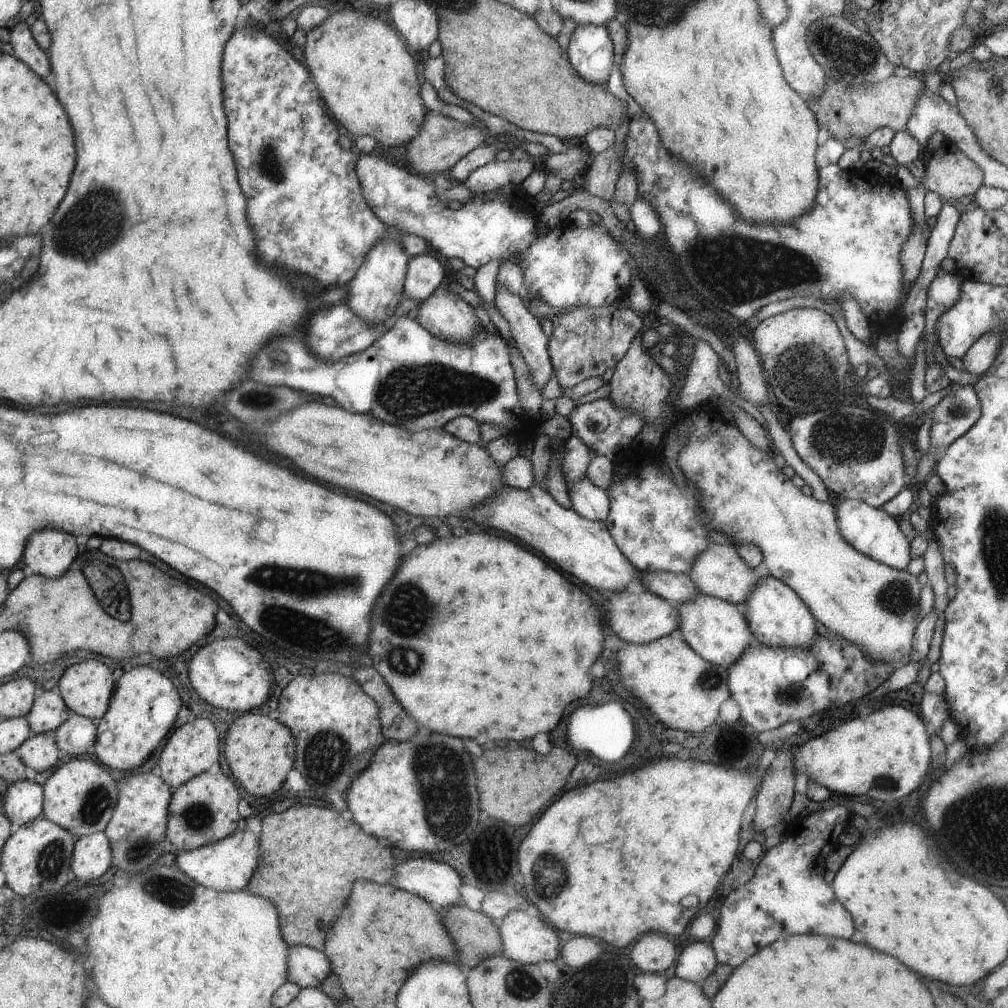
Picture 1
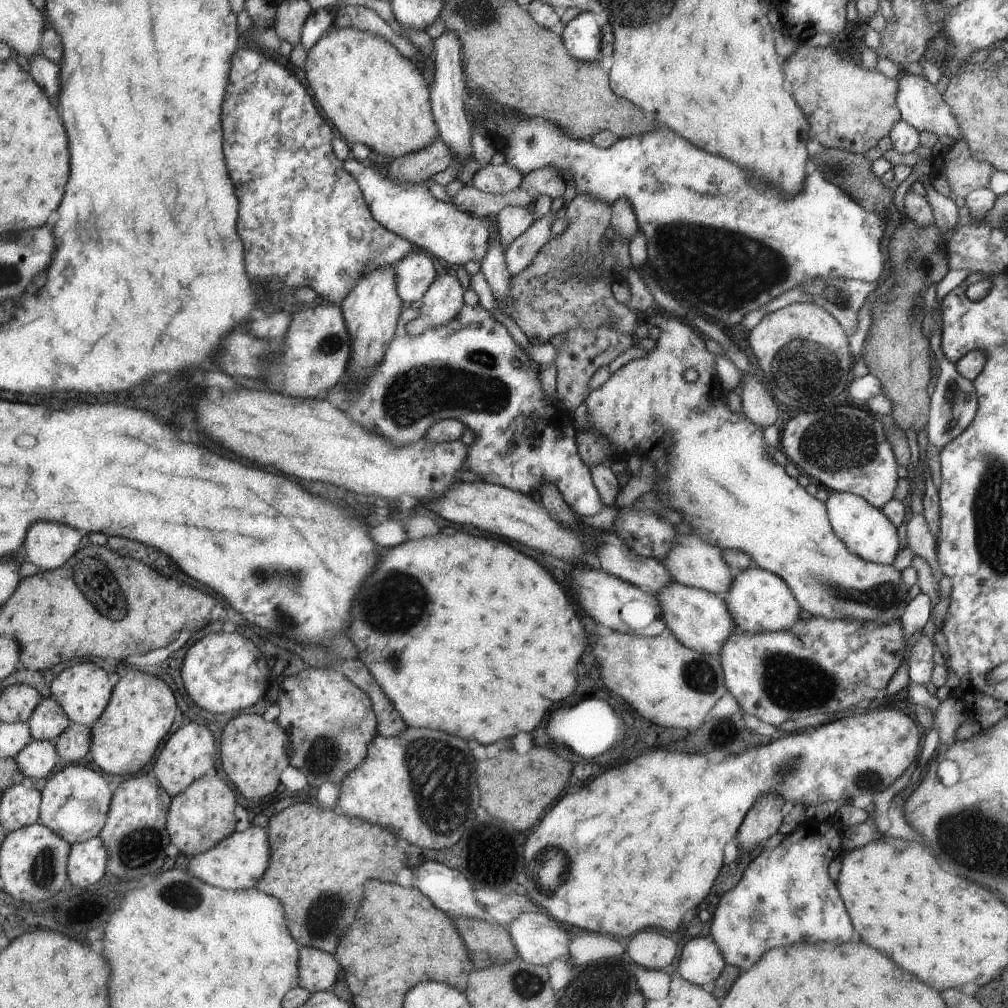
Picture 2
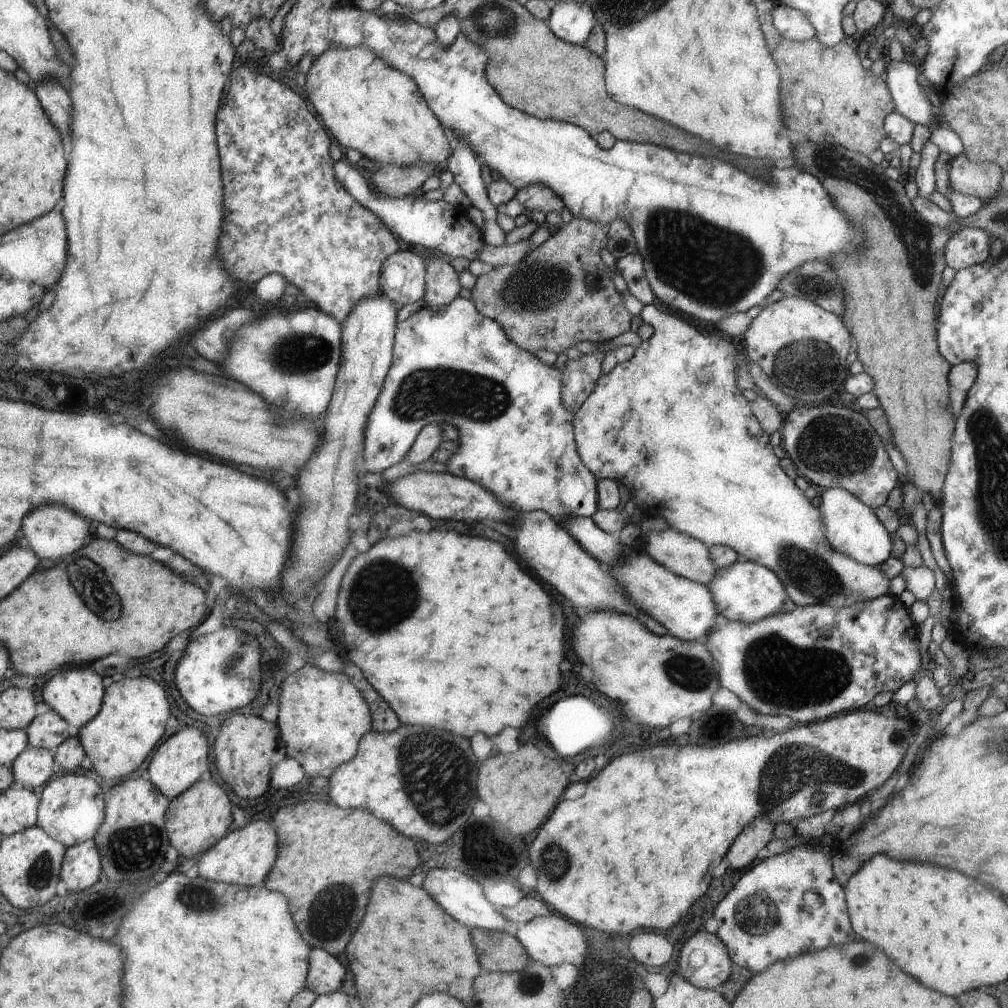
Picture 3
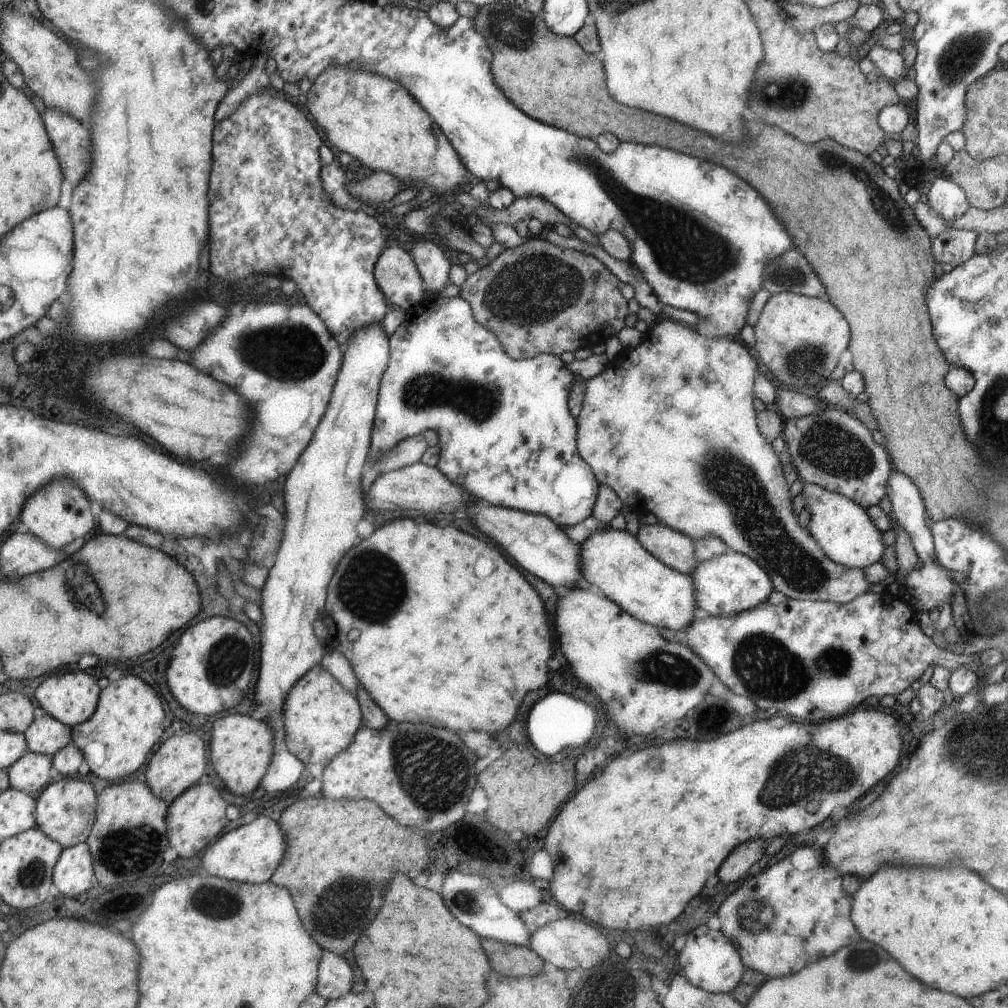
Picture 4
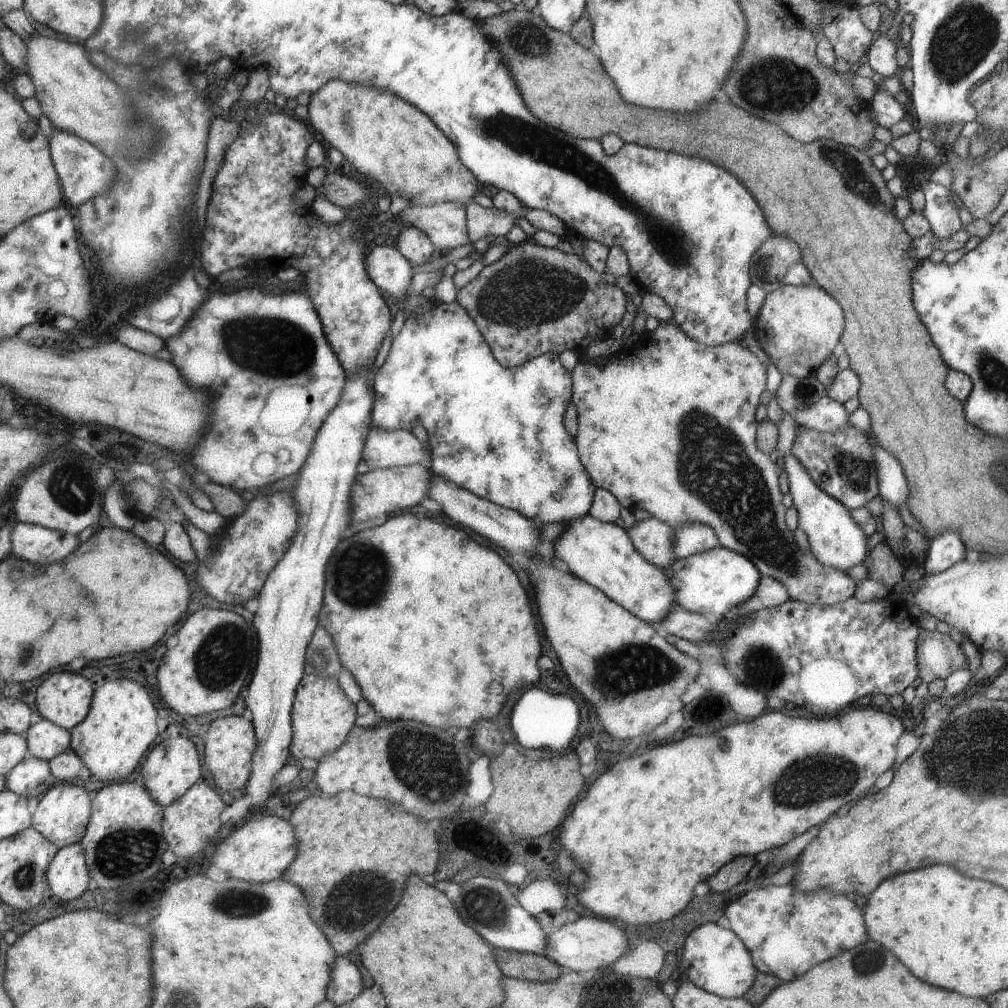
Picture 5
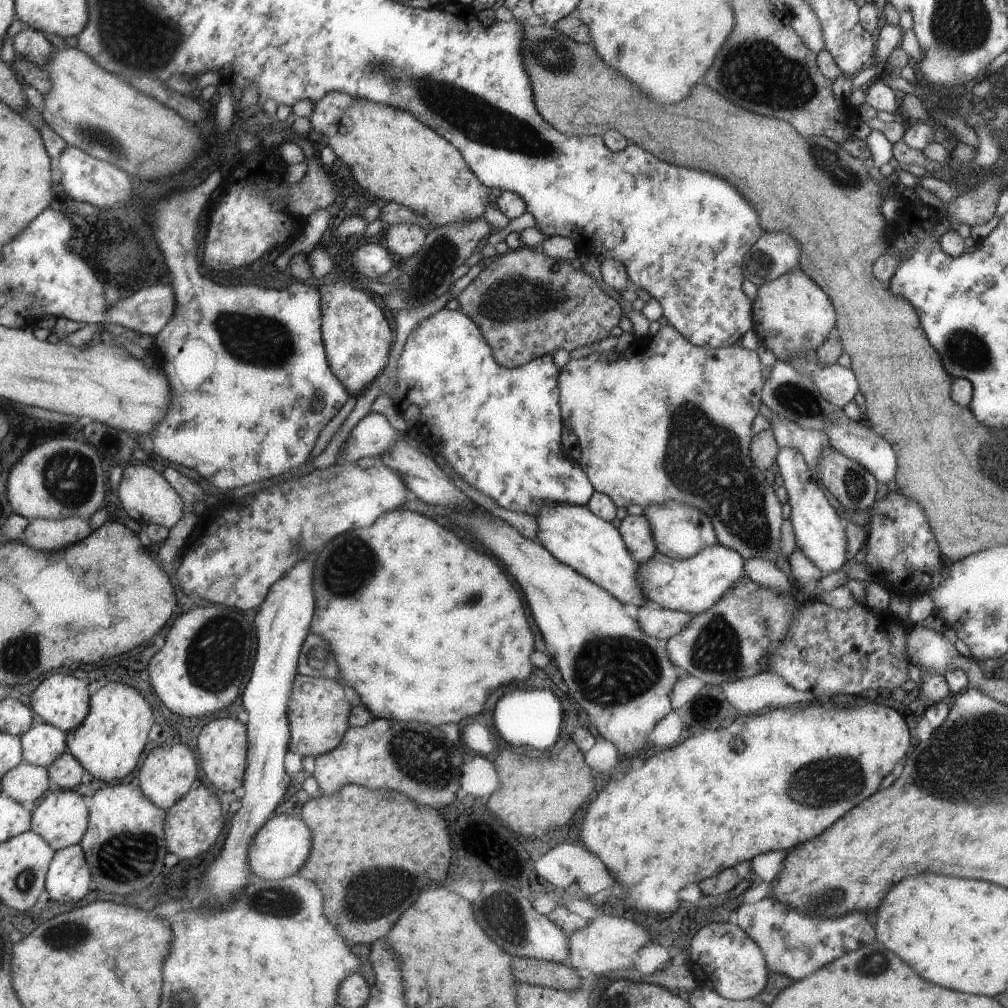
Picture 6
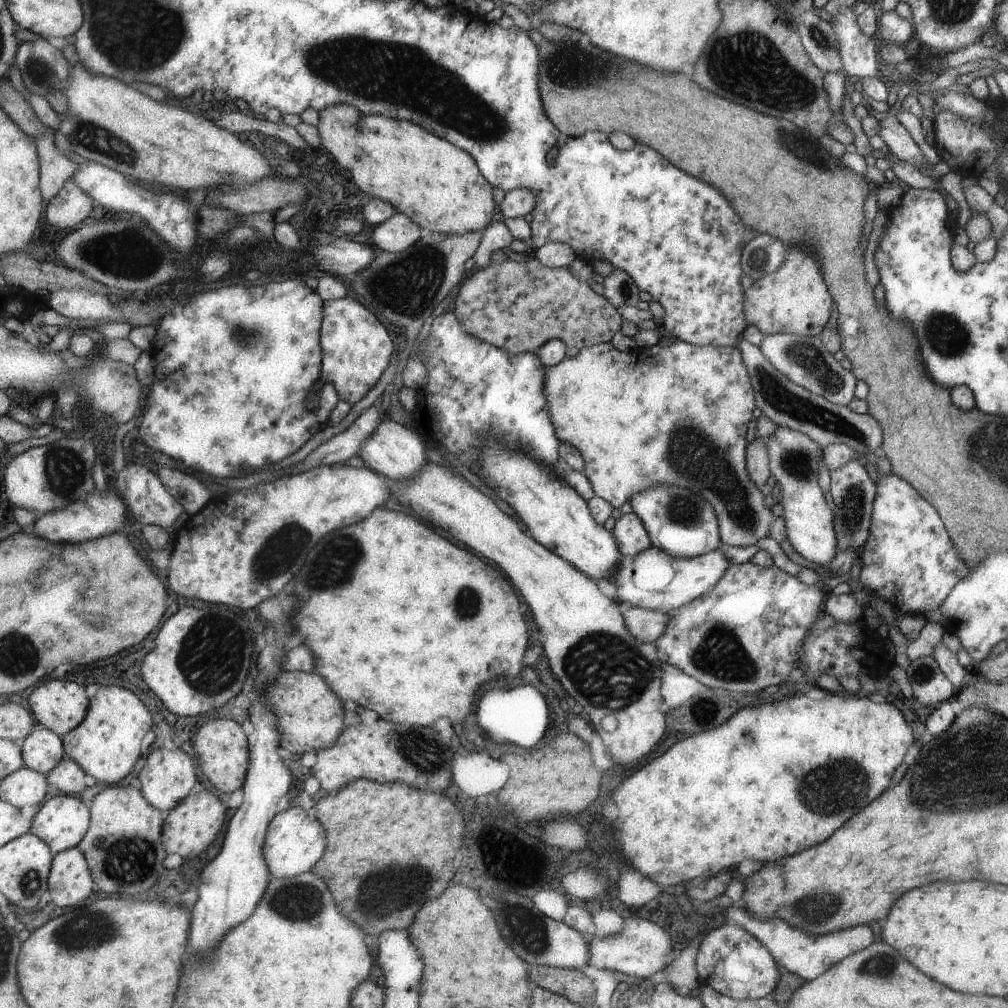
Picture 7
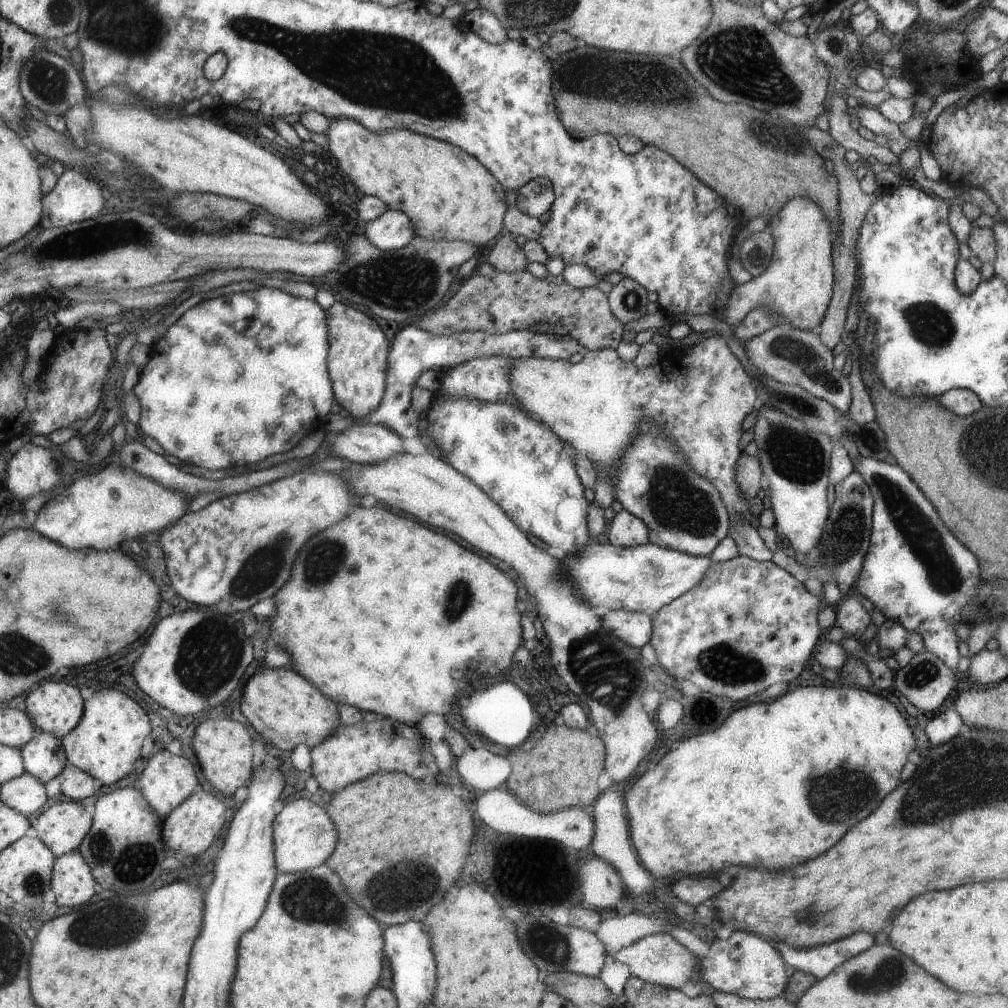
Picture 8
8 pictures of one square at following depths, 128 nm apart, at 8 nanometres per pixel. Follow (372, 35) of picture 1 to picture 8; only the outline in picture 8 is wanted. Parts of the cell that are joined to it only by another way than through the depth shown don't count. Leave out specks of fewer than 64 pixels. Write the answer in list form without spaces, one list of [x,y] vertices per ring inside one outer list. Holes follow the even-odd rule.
[[[331,118],[329,128],[324,133],[328,138],[327,150],[337,158],[339,168],[364,195],[379,198],[387,209],[405,212],[414,226],[414,235],[426,239],[459,240],[471,242],[479,249],[487,244],[503,228],[505,212],[505,193],[498,180],[477,162],[473,155],[433,138],[425,138],[405,130],[367,130],[361,123],[351,118]]]

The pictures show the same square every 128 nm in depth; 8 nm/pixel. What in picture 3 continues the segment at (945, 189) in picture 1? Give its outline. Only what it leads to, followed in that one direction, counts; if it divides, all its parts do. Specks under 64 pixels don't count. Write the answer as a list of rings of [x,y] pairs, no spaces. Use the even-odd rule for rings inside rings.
[[[959,152],[957,156],[947,163],[949,168],[949,187],[957,194],[970,195],[974,198],[979,198],[984,202],[992,199],[999,189],[999,182],[1002,182],[1002,168],[993,164],[993,162],[979,162],[970,161],[963,152]]]

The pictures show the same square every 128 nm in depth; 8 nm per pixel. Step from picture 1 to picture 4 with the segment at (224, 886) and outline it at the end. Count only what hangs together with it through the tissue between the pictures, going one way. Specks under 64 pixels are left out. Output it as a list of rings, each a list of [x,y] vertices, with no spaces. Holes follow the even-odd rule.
[[[257,816],[249,824],[243,824],[219,836],[214,845],[201,855],[199,872],[229,881],[261,884],[270,881],[285,856],[286,838],[278,822],[265,816]]]

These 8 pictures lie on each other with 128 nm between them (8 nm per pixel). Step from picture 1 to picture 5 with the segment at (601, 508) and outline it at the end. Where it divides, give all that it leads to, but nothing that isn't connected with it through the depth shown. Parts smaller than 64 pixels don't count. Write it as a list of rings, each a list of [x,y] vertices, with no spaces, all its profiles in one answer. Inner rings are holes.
[[[456,301],[449,304],[440,303],[431,308],[430,311],[428,310],[423,314],[405,318],[401,330],[391,342],[389,354],[387,354],[385,362],[379,368],[378,373],[375,374],[373,391],[374,408],[371,413],[373,421],[370,426],[381,428],[383,432],[389,432],[389,430],[401,429],[410,431],[413,426],[421,424],[428,436],[427,445],[431,450],[431,472],[433,474],[443,476],[445,480],[453,482],[456,486],[471,492],[471,494],[478,498],[487,500],[492,504],[497,504],[502,508],[515,510],[515,512],[519,512],[524,518],[535,520],[540,526],[555,522],[567,524],[571,520],[575,520],[575,518],[585,516],[590,511],[591,502],[594,500],[594,493],[597,489],[590,475],[587,474],[586,468],[582,466],[579,456],[577,456],[578,450],[575,450],[574,436],[566,430],[566,406],[569,404],[569,400],[571,400],[573,382],[570,372],[562,366],[562,362],[557,354],[547,352],[533,358],[531,361],[523,362],[523,365],[520,366],[502,366],[494,358],[494,354],[490,350],[490,344],[486,342],[481,332],[475,327],[474,320],[467,315],[467,310]]]

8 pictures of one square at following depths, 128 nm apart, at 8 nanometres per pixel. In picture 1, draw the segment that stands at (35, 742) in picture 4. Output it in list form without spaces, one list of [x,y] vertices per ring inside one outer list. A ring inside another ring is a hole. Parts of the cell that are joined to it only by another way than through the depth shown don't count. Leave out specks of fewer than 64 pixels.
[[[57,684],[50,690],[40,691],[31,712],[26,717],[30,720],[33,734],[40,735],[55,733],[72,714]]]

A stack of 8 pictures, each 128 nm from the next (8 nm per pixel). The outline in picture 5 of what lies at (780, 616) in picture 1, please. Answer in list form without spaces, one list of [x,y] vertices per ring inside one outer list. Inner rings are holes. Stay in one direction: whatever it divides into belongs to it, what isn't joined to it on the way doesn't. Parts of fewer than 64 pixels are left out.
[[[720,545],[713,550],[677,559],[665,569],[674,586],[675,602],[680,609],[710,617],[724,616],[726,611],[742,605],[758,590],[762,574],[745,555]]]

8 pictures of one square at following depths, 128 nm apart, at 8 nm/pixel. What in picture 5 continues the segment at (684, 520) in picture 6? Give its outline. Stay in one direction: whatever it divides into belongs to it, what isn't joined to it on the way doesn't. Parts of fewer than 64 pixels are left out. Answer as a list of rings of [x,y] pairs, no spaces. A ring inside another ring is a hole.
[[[686,524],[685,526],[674,527],[675,538],[678,539],[675,542],[675,554],[678,555],[678,559],[690,557],[693,554],[701,554],[707,552],[707,550],[713,550],[719,546],[718,536],[711,530],[709,526],[703,526],[703,524]]]

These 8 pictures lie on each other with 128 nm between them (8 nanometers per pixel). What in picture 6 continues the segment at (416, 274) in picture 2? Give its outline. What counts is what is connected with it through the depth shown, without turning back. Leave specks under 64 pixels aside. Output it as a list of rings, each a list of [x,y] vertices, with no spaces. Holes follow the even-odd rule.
[[[375,244],[361,246],[353,255],[352,260],[355,262],[357,272],[361,272],[363,276],[371,280],[376,281],[378,276],[386,274],[393,267],[391,262],[393,255]]]

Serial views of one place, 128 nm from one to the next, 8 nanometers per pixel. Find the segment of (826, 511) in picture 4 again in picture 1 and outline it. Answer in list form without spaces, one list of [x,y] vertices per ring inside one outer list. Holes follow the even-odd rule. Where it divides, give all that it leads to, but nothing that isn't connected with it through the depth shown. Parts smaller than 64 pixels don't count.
[[[857,499],[839,500],[834,510],[842,537],[856,551],[895,570],[905,570],[911,560],[910,542],[899,530],[898,521],[895,518],[881,510],[881,507],[872,507]]]

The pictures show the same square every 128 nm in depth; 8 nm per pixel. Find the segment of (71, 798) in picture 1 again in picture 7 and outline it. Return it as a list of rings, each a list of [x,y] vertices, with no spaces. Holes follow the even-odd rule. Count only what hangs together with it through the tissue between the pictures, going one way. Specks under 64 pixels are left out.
[[[75,795],[49,799],[34,816],[30,833],[45,840],[54,857],[79,847],[91,827],[91,809]]]

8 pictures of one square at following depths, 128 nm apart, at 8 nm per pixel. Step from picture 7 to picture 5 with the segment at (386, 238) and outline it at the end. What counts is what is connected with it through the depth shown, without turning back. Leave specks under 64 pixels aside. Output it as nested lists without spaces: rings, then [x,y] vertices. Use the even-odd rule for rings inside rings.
[[[409,225],[397,234],[395,249],[413,266],[427,264],[434,256],[434,244],[417,228]]]

